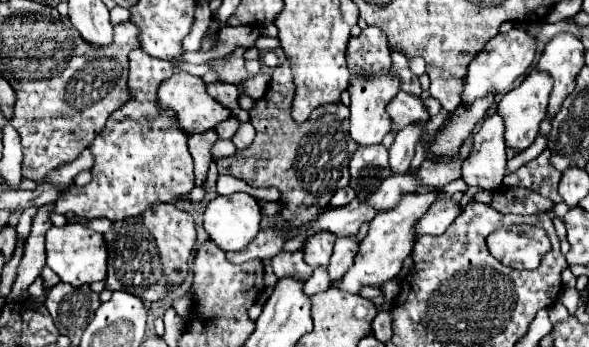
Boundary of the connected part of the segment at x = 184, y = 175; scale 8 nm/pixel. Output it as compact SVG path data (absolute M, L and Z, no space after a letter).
M143 49L131 51L129 65L129 101L111 113L105 129L89 147L95 159L91 183L63 191L55 201L55 213L71 211L83 219L105 217L109 221L121 221L139 215L151 203L171 203L195 187L187 135L175 127L175 119L155 107L157 89L175 73L175 65L151 59Z

